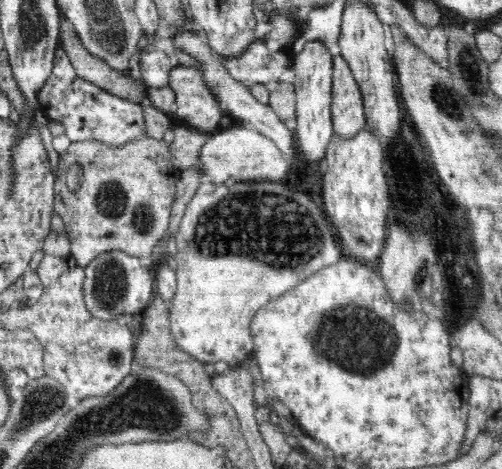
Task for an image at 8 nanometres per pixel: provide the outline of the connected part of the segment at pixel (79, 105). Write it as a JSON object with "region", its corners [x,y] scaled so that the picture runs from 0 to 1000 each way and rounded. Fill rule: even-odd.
{"region":[[[122,98],[110,109],[102,158],[80,188],[74,217],[84,256],[122,260],[129,269],[127,286],[141,305],[189,296],[205,309],[233,316],[291,286],[287,222],[261,217],[165,171]]]}

